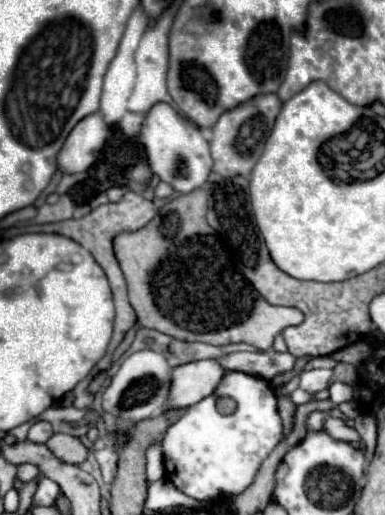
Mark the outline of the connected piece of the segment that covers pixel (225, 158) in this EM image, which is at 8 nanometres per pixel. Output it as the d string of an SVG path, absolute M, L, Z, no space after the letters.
M266 94L266 96L254 96L258 100L248 100L246 104L240 104L238 108L224 112L220 120L212 126L212 140L210 140L210 150L214 158L214 168L212 172L224 176L224 178L234 178L234 176L244 176L250 174L256 160L262 154L266 136L270 136L270 130L274 126L274 120L280 112L282 102L278 100L276 94Z

